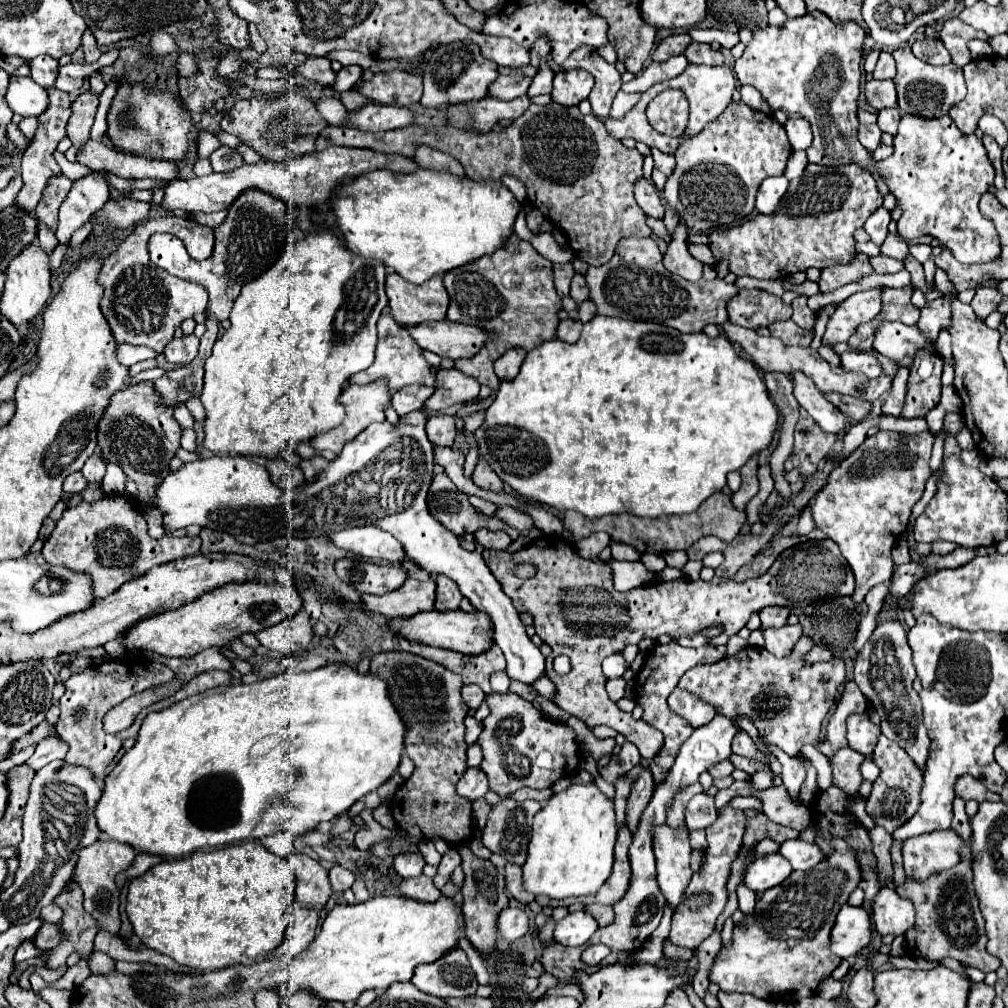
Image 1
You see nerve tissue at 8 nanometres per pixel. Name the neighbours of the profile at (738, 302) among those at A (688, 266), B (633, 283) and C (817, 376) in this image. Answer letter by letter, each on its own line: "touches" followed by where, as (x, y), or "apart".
A: apart
B: touches (727, 304)
C: touches (741, 326)

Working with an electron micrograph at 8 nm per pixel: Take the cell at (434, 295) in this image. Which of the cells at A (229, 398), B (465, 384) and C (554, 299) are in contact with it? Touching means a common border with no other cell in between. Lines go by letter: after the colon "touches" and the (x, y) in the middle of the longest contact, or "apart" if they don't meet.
A: touches (385, 290)
B: apart
C: touches (447, 294)

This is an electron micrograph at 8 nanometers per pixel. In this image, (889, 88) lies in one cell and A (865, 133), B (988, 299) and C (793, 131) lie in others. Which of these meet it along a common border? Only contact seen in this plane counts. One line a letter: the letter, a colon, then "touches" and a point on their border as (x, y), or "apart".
A: apart
B: apart
C: apart

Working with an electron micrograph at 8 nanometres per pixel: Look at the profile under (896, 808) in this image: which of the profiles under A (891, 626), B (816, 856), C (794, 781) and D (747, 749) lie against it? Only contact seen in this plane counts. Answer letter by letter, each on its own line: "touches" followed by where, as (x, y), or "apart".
A: touches (904, 749)
B: apart
C: apart
D: apart

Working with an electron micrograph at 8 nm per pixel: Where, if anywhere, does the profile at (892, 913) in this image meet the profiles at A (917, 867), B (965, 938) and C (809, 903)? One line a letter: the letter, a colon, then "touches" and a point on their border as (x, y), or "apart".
A: apart
B: touches (913, 906)
C: apart

